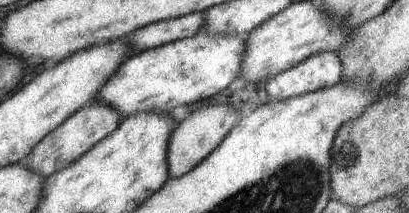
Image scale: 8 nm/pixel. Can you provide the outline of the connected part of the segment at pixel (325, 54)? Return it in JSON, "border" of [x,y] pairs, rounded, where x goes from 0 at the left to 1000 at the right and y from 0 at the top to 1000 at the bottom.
{"border":[[[787,235],[663,362],[645,418],[658,460],[697,469],[814,404],[831,357],[834,296],[822,244]]]}

